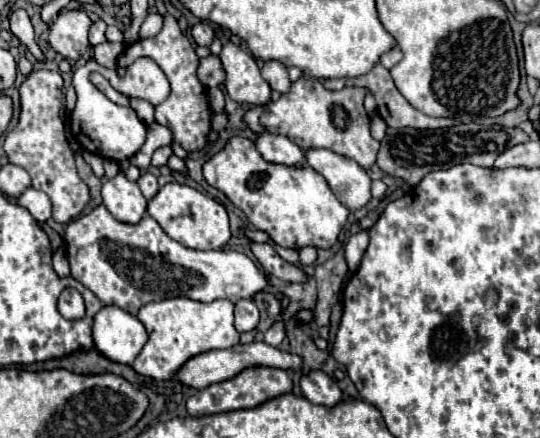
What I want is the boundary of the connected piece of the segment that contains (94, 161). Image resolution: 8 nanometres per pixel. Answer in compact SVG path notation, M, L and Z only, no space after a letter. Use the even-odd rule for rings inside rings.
M82 151L80 153L82 155L82 159L92 167L92 171L98 175L98 177L102 177L104 175L104 167L102 167L102 159L98 157L98 155L92 155L92 153L88 153L88 151Z

